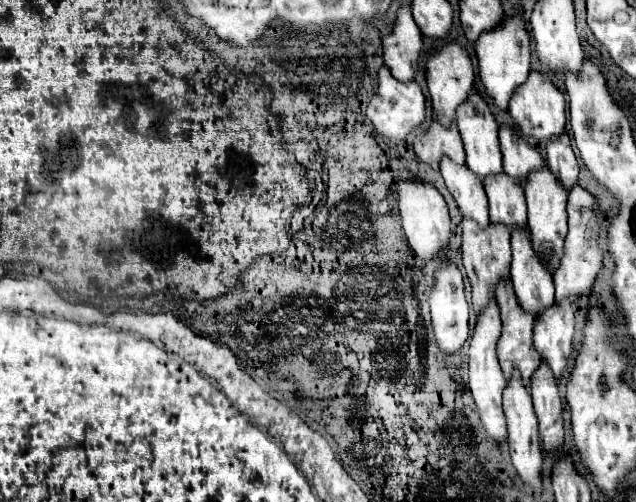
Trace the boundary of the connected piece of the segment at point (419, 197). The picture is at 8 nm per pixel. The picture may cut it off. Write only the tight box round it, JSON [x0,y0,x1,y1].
[398,178,450,262]

